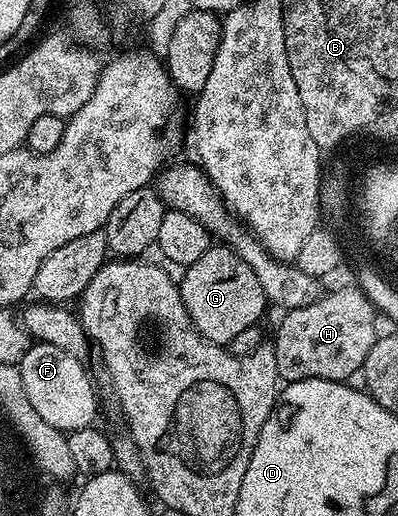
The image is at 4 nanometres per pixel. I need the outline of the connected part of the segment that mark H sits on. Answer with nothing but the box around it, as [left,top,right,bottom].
[273,284,377,383]

